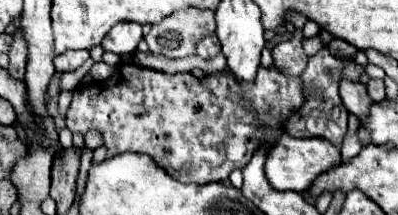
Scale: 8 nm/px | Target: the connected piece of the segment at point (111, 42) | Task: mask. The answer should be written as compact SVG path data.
M119 23L105 35L105 39L101 41L101 47L105 51L115 53L115 55L135 53L141 39L143 39L141 25L137 25L137 23Z

